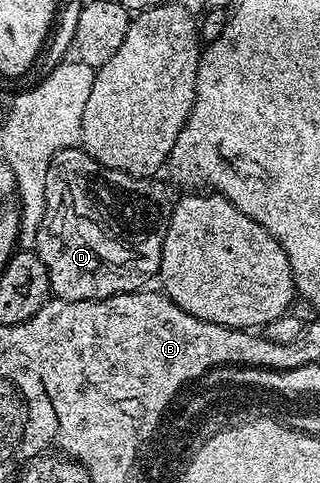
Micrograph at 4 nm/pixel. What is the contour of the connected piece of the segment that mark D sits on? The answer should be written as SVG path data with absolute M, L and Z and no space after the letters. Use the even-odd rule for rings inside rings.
M85 153L76 154L75 159L64 157L57 166L61 173L71 175L64 182L55 180L47 187L44 219L34 248L49 272L52 295L67 302L91 302L95 298L142 290L150 278L158 275L173 198L159 180L127 178L127 202L131 205L127 218L131 223L126 226L101 199L95 198L79 175L100 173L99 162ZM151 221L155 221L155 226Z

